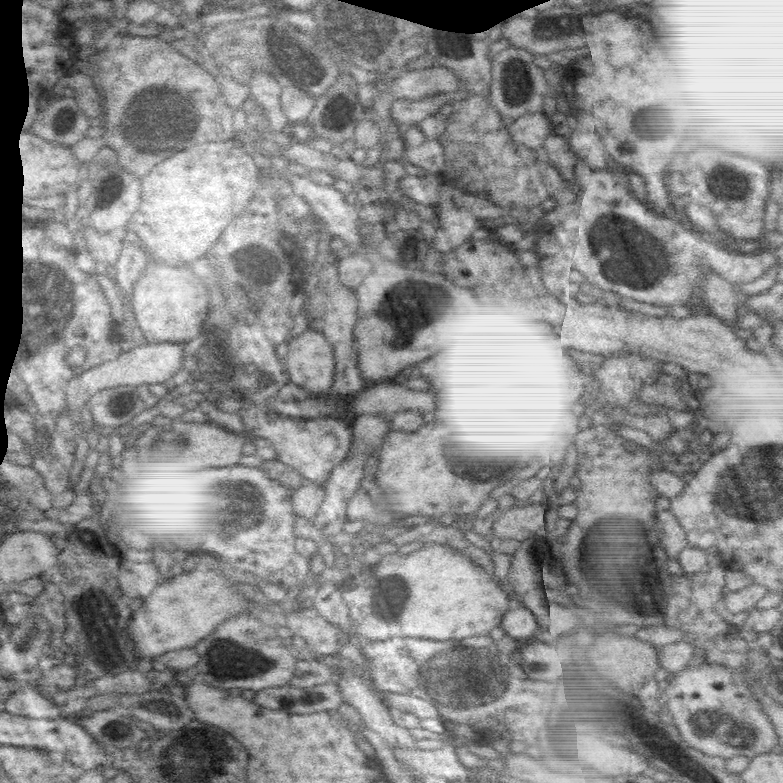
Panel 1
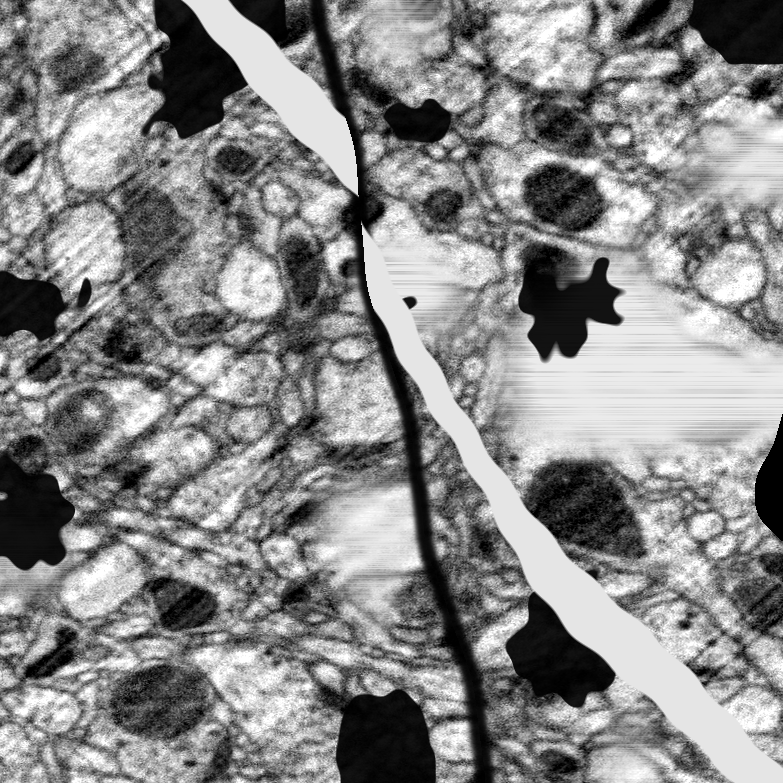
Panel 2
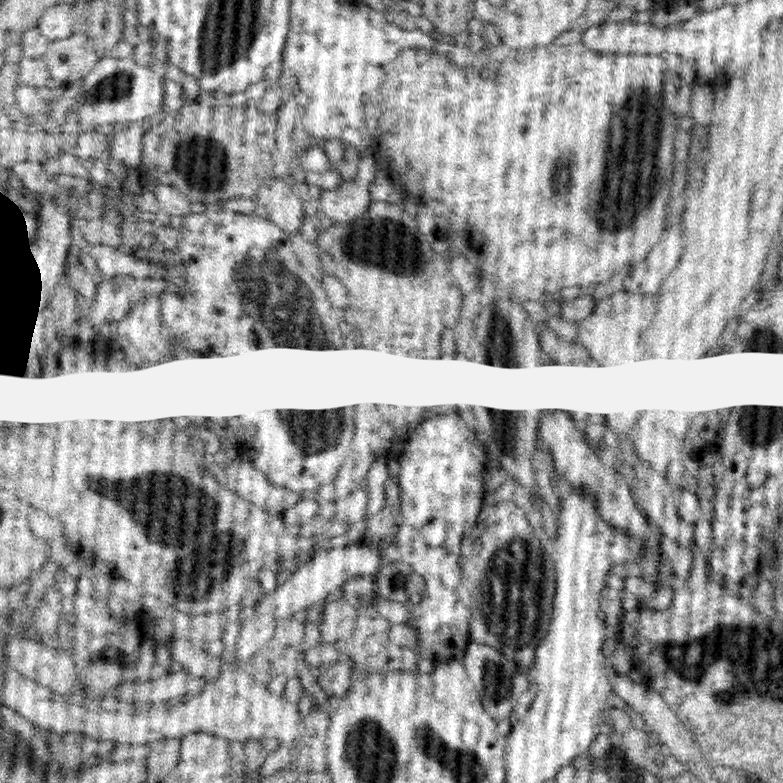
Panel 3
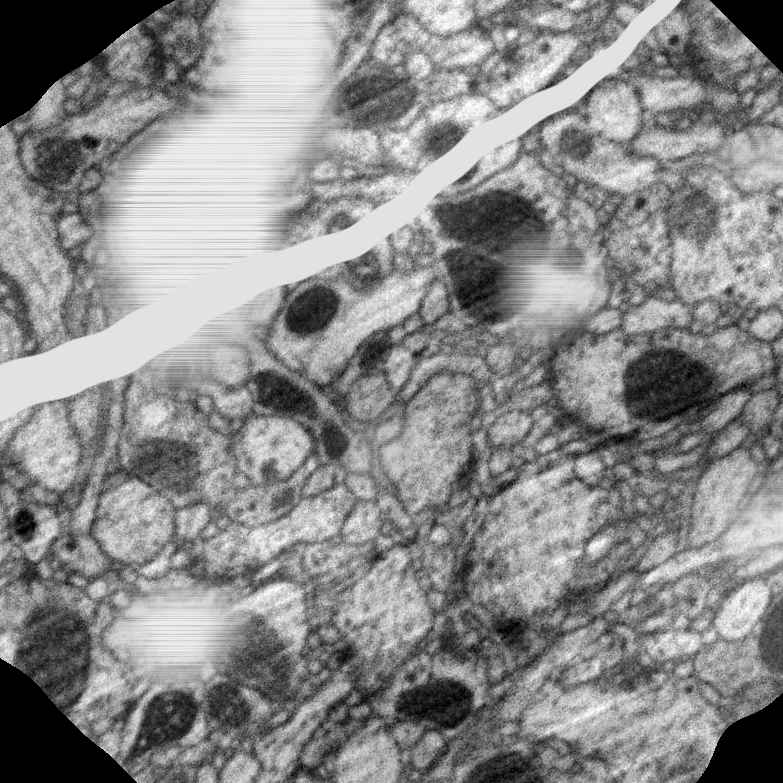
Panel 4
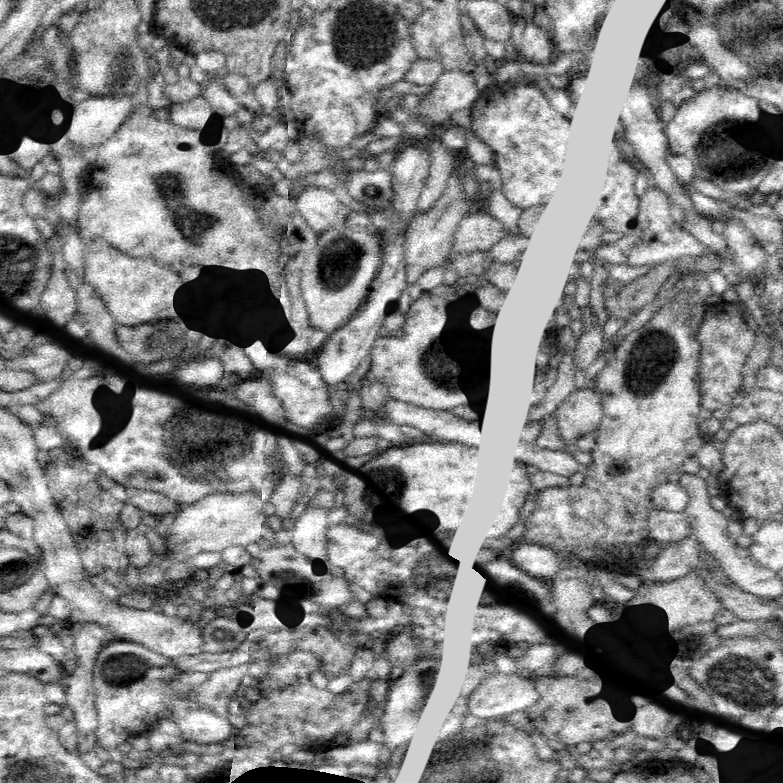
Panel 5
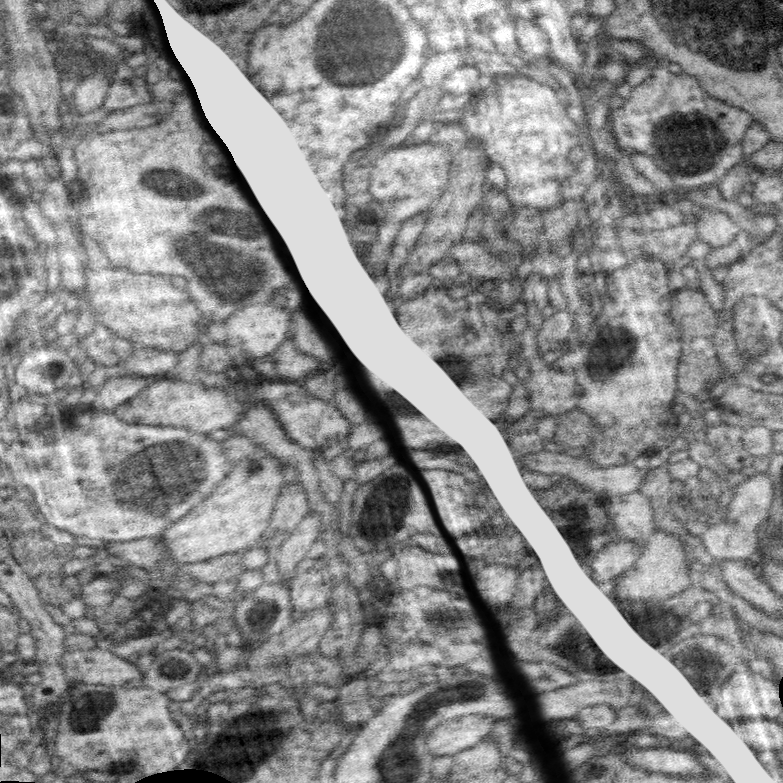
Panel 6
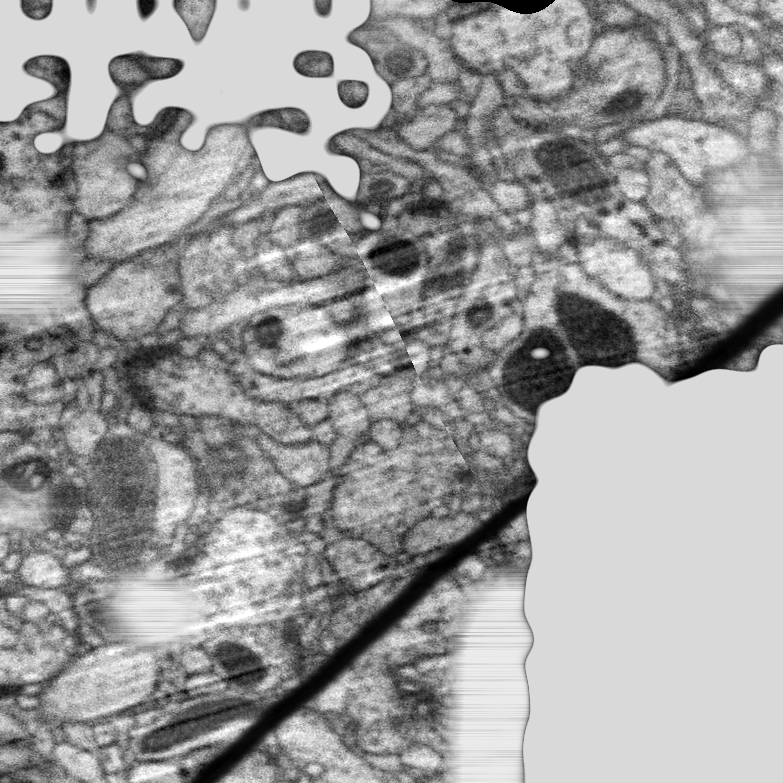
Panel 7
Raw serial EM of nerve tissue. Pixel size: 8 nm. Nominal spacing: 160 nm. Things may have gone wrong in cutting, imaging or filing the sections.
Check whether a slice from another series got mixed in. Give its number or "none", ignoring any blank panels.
3

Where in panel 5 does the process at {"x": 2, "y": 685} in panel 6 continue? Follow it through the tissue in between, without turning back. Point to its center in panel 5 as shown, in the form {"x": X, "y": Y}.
{"x": 36, "y": 662}

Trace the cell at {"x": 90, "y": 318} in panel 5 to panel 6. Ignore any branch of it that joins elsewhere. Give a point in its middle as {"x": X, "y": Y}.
{"x": 116, "y": 392}

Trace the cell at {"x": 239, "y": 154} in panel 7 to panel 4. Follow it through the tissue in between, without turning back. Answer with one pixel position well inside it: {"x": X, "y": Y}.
{"x": 22, "y": 213}

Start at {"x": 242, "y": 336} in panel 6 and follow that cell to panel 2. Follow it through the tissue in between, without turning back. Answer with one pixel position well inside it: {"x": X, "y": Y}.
{"x": 250, "y": 285}

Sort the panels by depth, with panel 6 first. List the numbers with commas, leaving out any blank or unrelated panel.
6, 5, 1, 2, 4, 7

